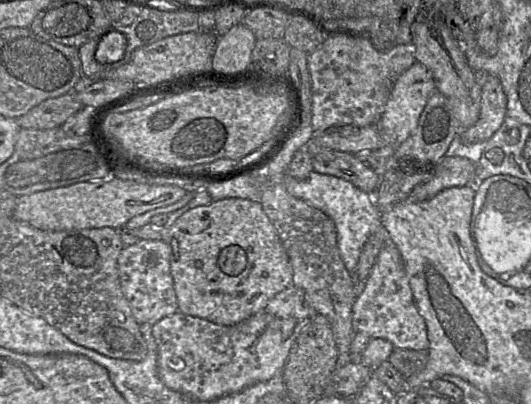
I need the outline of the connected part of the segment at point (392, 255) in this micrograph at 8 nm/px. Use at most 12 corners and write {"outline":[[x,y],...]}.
{"outline":[[380,250],[352,308],[355,333],[429,349],[404,261]]}

